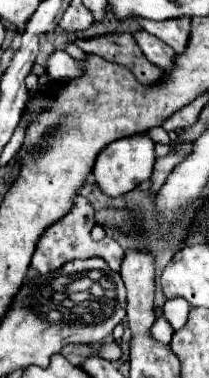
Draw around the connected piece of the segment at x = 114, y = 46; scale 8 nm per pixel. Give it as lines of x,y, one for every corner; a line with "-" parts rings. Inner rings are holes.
108,33
92,39
76,39
74,45
84,53
94,53
104,57
106,61
120,63
132,69
140,83
156,83
162,77
162,71
152,65
142,51
138,51
136,41
128,33

